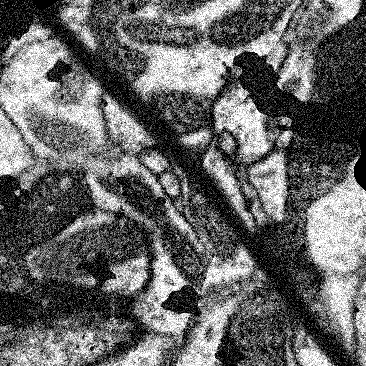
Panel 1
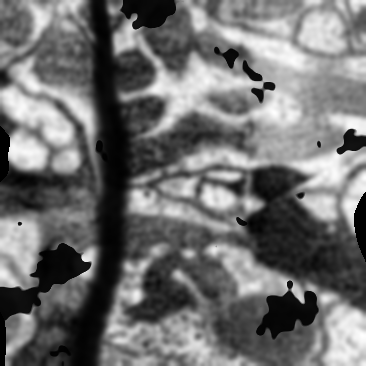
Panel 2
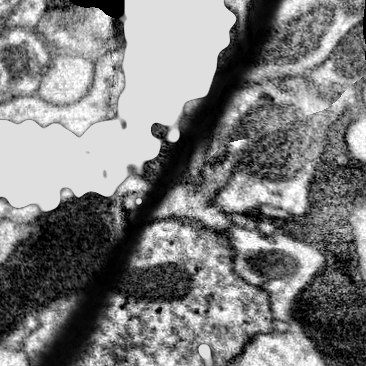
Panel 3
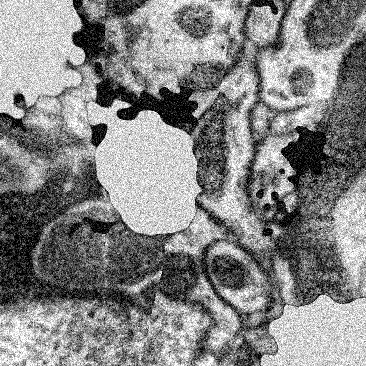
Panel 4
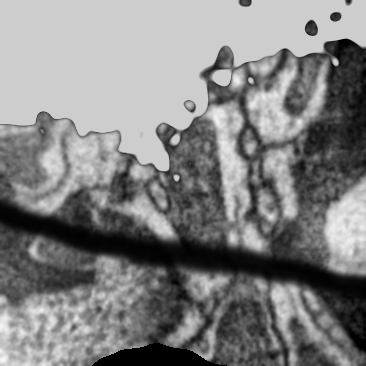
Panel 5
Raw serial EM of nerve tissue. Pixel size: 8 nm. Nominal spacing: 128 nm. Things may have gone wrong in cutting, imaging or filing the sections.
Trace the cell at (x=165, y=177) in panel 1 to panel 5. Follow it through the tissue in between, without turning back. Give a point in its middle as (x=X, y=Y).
(x=158, y=194)

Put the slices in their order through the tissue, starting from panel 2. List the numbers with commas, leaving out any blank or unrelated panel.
2, 3, 4, 5, 1

